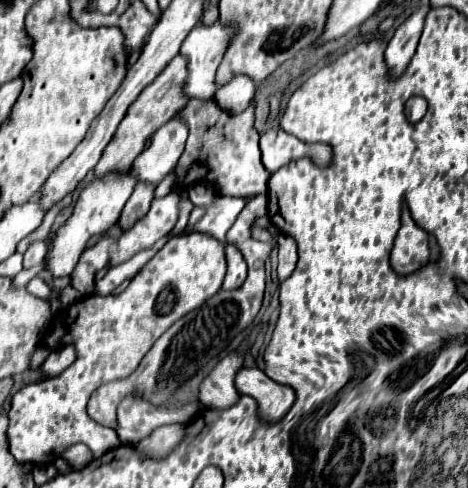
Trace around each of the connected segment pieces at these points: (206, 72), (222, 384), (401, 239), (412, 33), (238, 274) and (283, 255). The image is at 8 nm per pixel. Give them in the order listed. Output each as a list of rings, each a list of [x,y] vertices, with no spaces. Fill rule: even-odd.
[[[221,21],[215,25],[195,27],[181,45],[181,55],[187,57],[187,79],[183,85],[191,97],[213,97],[215,95],[215,71],[223,59],[233,31],[223,27]]]
[[[229,353],[217,363],[200,385],[198,400],[203,409],[223,411],[239,401],[239,393],[233,385],[239,367],[243,367],[243,357],[237,353]]]
[[[403,207],[401,211],[401,221],[403,225],[395,237],[395,245],[391,251],[391,265],[397,273],[407,275],[429,261],[429,247],[425,231],[415,225],[407,207]]]
[[[419,9],[415,11],[391,37],[391,41],[387,43],[385,49],[385,63],[387,63],[387,71],[391,73],[391,77],[401,77],[403,71],[407,69],[417,41],[421,37],[423,31],[423,21],[429,9]]]
[[[225,245],[225,255],[227,255],[227,275],[223,281],[223,289],[231,291],[243,285],[247,277],[247,263],[243,259],[243,253],[235,245]]]
[[[281,235],[279,237],[279,267],[277,267],[279,281],[285,281],[293,273],[295,265],[297,265],[297,245],[295,245],[295,239],[289,237],[289,235]]]

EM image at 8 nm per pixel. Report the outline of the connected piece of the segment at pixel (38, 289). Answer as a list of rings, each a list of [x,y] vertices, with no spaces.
[[[35,277],[35,279],[31,279],[31,281],[27,283],[27,291],[29,291],[31,295],[43,297],[43,299],[49,299],[49,295],[51,295],[49,285],[47,285],[43,279],[39,279],[39,277]]]

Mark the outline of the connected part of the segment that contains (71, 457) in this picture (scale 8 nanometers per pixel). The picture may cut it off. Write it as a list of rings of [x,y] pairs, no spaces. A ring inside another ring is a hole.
[[[71,445],[65,453],[63,453],[63,457],[75,467],[75,469],[81,469],[83,465],[87,465],[89,461],[91,461],[91,457],[93,457],[93,453],[91,453],[91,449],[87,447],[87,445]]]

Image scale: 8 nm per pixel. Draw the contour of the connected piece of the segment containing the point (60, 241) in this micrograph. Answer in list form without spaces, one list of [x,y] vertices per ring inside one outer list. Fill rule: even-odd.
[[[111,173],[105,179],[95,179],[93,183],[89,183],[83,189],[83,193],[79,195],[71,217],[65,221],[65,225],[61,225],[57,229],[55,237],[49,241],[49,249],[47,249],[47,255],[43,259],[45,269],[53,277],[71,275],[79,257],[83,255],[89,239],[95,235],[105,235],[117,223],[121,209],[127,203],[127,199],[131,197],[133,189],[135,189],[135,181],[131,181],[131,177],[127,177],[127,173],[123,173],[123,175]]]

